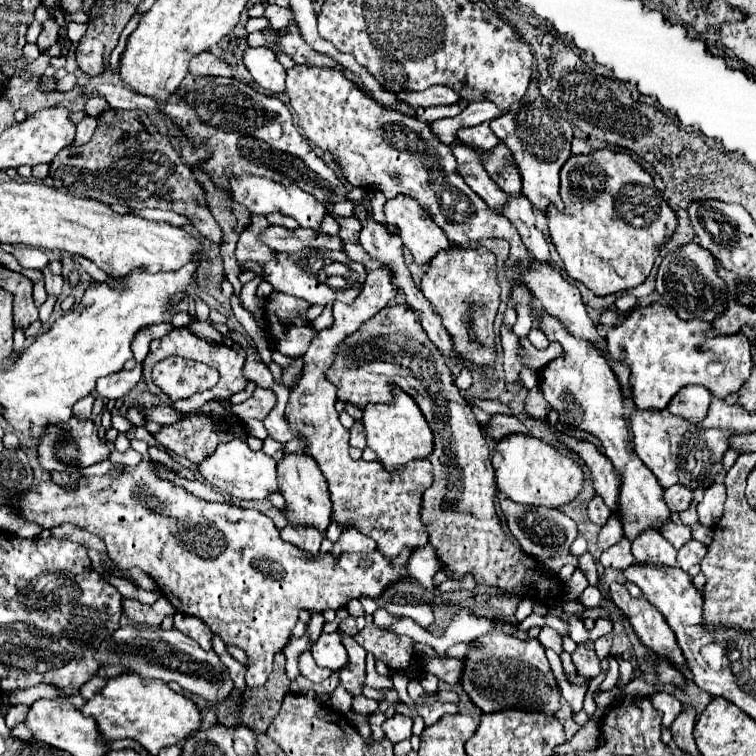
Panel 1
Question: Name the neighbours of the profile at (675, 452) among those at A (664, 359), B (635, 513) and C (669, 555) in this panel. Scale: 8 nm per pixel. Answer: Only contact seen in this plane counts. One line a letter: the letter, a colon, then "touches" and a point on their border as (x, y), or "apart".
A: touches (649, 410)
B: touches (641, 459)
C: apart

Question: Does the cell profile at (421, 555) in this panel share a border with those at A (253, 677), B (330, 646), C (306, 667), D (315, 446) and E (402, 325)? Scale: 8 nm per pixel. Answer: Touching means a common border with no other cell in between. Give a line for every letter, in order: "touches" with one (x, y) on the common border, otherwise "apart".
A: touches (409, 562)
B: apart
C: apart
D: touches (422, 546)
E: touches (436, 553)

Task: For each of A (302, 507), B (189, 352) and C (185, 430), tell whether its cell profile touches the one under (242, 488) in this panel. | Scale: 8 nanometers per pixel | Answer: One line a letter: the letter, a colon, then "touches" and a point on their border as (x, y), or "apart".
A: touches (276, 478)
B: apart
C: touches (222, 442)

